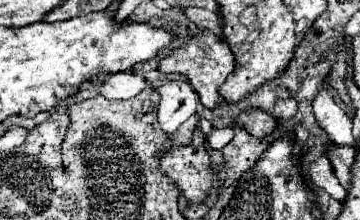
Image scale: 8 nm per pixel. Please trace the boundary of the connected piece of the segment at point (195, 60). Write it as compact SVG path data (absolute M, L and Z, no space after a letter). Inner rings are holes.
M204 30L202 34L190 38L186 44L182 44L180 48L174 48L166 58L160 60L158 64L158 70L166 72L166 74L172 74L172 72L180 72L184 76L188 76L192 88L198 92L200 96L200 102L210 108L210 110L216 110L222 106L222 96L220 96L220 86L222 82L228 78L228 74L234 72L234 66L236 66L236 60L232 56L232 50L228 48L226 42L220 42L220 38L208 30Z

